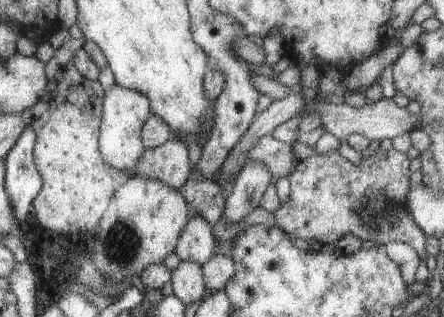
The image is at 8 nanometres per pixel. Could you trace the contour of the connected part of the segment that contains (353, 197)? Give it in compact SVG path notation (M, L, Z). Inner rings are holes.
M396 149L388 151L378 150L371 156L363 158L359 165L354 165L338 151L330 153L312 154L301 161L289 177L290 195L289 200L275 210L276 226L281 227L288 234L294 235L302 240L314 240L320 244L337 242L345 234L349 233L363 241L371 241L376 245L385 245L390 241L406 243L416 250L419 260L426 261L426 234L418 226L413 215L410 214L407 197L410 190L410 160L406 153Z

